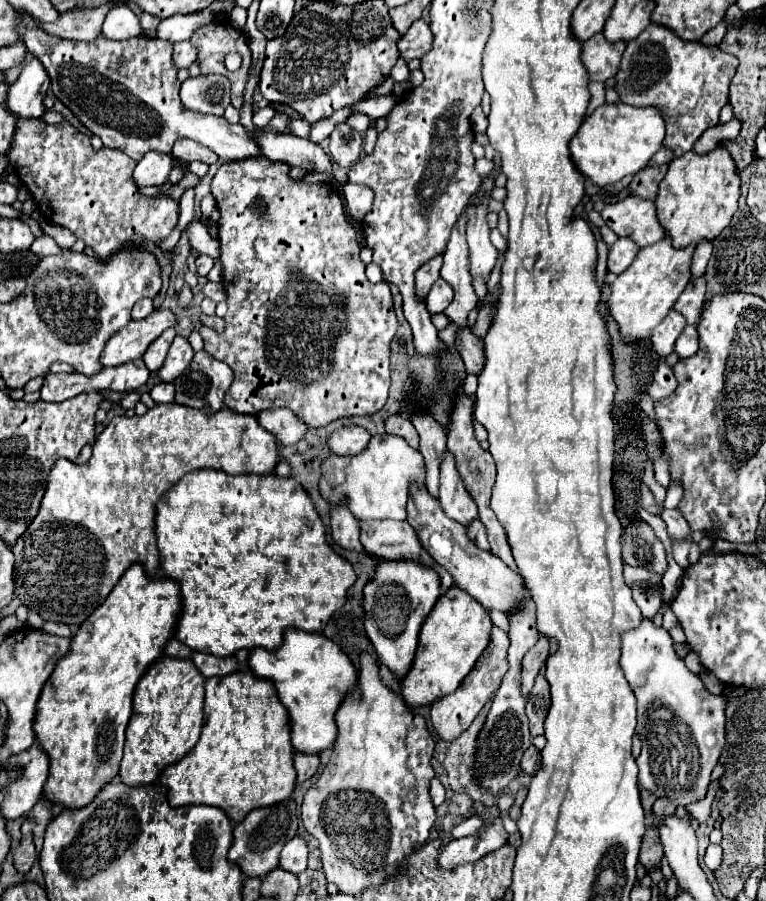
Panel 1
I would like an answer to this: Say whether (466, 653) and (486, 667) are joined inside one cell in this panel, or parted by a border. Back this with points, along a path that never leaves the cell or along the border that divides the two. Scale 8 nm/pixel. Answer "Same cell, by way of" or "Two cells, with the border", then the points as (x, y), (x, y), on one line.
Two cells, with the border (431, 705), (436, 699), (449, 695), (458, 689), (464, 677), (472, 671), (482, 653), (488, 648), (492, 629), (495, 626)

